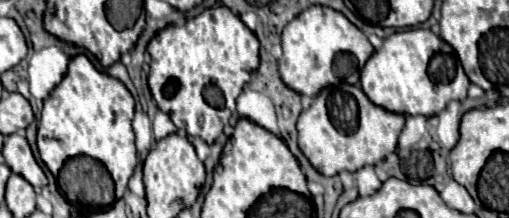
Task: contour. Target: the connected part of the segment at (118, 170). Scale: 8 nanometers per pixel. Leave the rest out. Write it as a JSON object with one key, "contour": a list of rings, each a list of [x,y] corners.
{"contour":[[[84,54],[74,56],[68,64],[64,80],[44,100],[44,108],[38,120],[40,158],[57,177],[66,160],[74,156],[90,156],[106,166],[116,184],[116,198],[122,198],[138,164],[132,118],[134,98],[126,86],[120,80],[98,72]]]}

